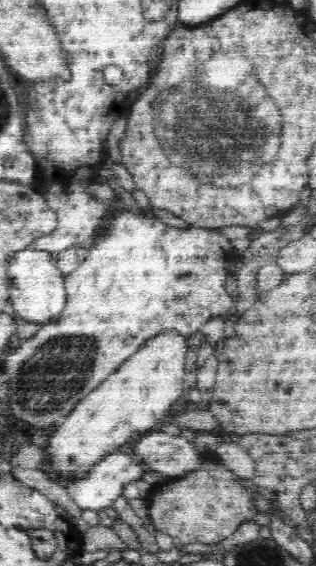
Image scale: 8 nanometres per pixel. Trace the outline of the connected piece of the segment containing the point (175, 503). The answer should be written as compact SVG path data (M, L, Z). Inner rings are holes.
M204 455L203 461L205 464L201 464L201 468L173 477L169 482L153 486L154 489L146 497L149 516L155 530L171 536L177 548L192 542L217 544L227 536L231 536L241 524L251 521L255 518L255 514L260 512L252 500L252 493L238 483L233 471L219 464L214 455Z

